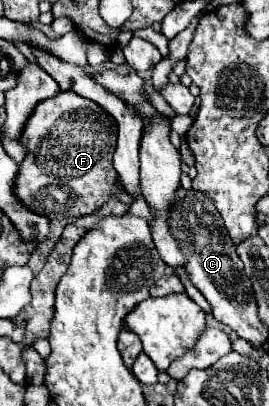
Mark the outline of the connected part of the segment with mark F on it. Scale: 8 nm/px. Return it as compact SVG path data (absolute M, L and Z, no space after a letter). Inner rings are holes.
M60 91L44 99L32 111L20 143L26 149L26 157L18 165L16 197L38 215L48 219L76 219L96 211L116 189L116 169L112 167L116 123L98 103L74 91Z

